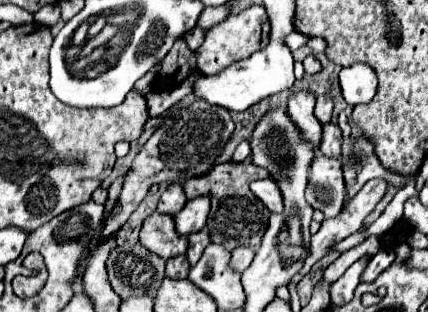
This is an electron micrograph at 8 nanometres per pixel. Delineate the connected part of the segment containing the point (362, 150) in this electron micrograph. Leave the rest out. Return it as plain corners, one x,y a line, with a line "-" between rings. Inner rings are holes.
349,127
349,131
343,131
343,145
341,145
341,157
339,157
339,161
341,161
341,167
343,167
343,179
345,179
345,203
347,203
351,197
355,197
355,195
359,193
359,189
361,189
369,179
381,177
381,179
385,179
387,183
395,185
397,189
403,189
403,187
405,187
405,181
407,181
407,179
405,179
401,173
383,167
381,161
379,161
379,157
375,155
375,147
373,147
371,139
367,139
367,137
351,137
351,127

